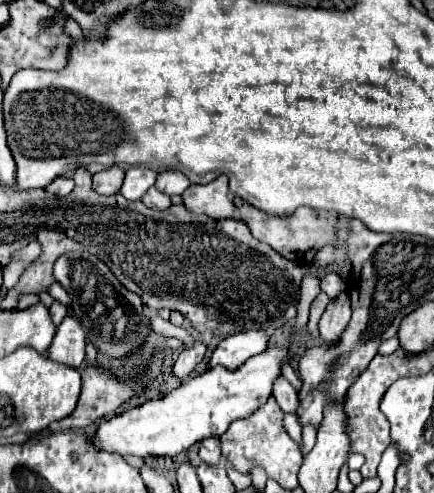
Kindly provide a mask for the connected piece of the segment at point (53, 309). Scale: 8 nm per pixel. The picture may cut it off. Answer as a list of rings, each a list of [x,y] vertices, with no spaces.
[[[53,301],[51,307],[49,307],[49,313],[51,313],[51,317],[53,317],[53,323],[59,325],[59,323],[63,321],[63,317],[67,315],[67,307],[65,307],[61,301]]]

